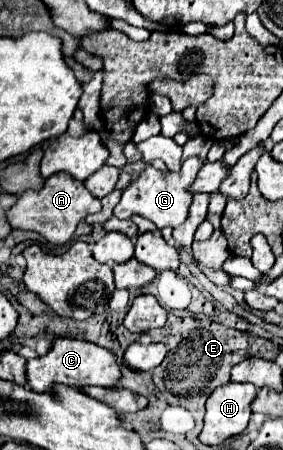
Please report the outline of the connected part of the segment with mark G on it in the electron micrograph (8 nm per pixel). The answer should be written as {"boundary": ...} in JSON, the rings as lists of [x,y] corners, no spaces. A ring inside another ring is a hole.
{"boundary":[[[188,158],[184,164],[182,164],[182,170],[176,172],[176,174],[160,174],[158,170],[154,170],[152,166],[148,166],[148,170],[144,170],[142,176],[134,178],[128,188],[122,192],[122,200],[120,204],[114,208],[114,216],[116,218],[130,218],[132,214],[140,214],[148,220],[152,220],[156,224],[156,228],[164,228],[164,226],[170,226],[170,228],[176,228],[180,226],[186,216],[188,216],[188,208],[192,204],[192,198],[194,198],[194,192],[190,190],[190,186],[194,184],[196,180],[196,172],[200,170],[202,166],[202,160],[198,158]]]}

